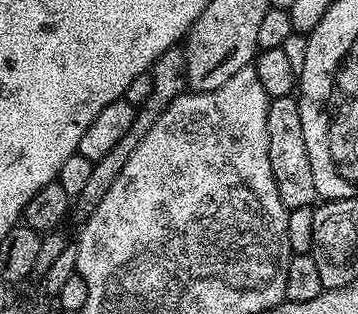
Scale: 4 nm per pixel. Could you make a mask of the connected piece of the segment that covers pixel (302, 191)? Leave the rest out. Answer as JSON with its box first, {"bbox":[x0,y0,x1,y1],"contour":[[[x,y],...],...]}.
{"bbox":[268,97,319,211],"contour":[[[297,97],[270,99],[270,107],[268,108],[268,160],[272,160],[272,176],[276,180],[276,192],[280,192],[280,200],[286,205],[287,211],[304,208],[305,206],[313,207],[319,201],[316,192],[316,179],[312,177],[312,160],[308,160],[308,144],[304,144],[304,124],[300,124],[300,108],[298,107]]]}

